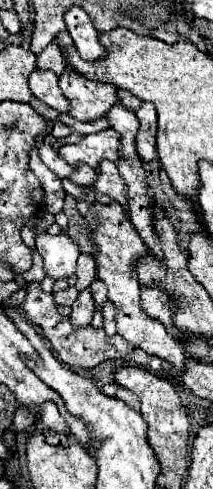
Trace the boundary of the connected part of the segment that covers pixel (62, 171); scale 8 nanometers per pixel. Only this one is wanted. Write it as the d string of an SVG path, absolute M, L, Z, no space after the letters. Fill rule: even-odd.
M42 144L42 146L38 148L38 154L40 154L42 162L44 162L58 178L70 178L70 176L76 172L76 168L74 168L74 166L68 166L68 164L58 156L58 152L56 152L50 144Z

